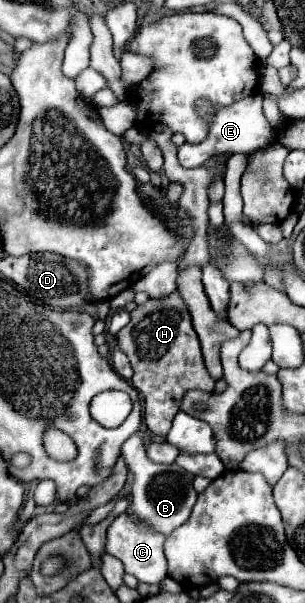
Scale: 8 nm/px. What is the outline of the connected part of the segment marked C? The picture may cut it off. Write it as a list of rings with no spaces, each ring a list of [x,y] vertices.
[[[121,513],[107,529],[107,553],[121,559],[125,565],[125,571],[135,575],[141,583],[161,583],[167,577],[167,559],[163,553],[165,537],[151,531],[149,527],[143,527],[141,521],[129,517],[127,513]]]

